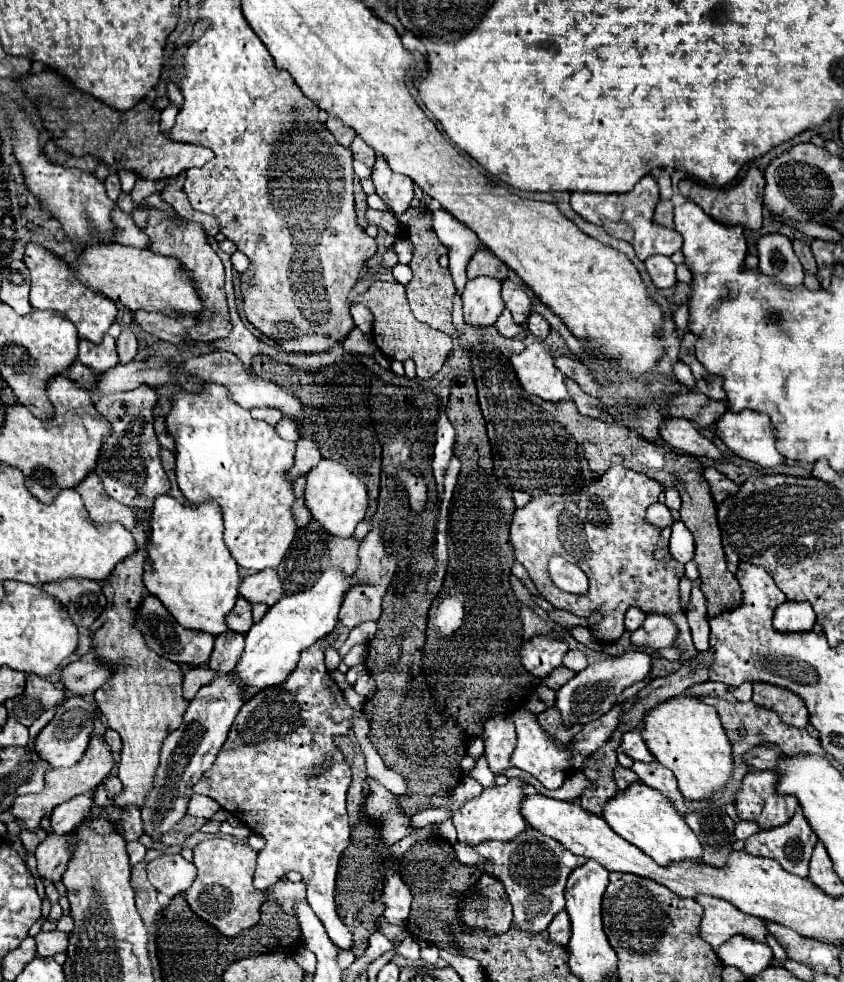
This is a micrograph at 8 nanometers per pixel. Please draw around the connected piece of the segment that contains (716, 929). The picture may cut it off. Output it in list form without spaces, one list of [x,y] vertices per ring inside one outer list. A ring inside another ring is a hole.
[[[700,894],[696,898],[696,902],[702,904],[702,908],[704,908],[700,936],[702,936],[702,940],[706,940],[712,946],[714,952],[718,952],[718,948],[736,934],[740,934],[748,940],[766,944],[764,922],[760,918],[744,914],[736,906],[732,906],[726,900],[720,900],[720,898]]]

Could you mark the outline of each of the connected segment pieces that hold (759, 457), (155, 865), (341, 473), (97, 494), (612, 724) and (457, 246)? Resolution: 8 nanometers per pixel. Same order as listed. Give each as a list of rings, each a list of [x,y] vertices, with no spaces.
[[[726,410],[724,416],[716,422],[716,430],[724,444],[744,460],[750,460],[762,468],[776,468],[786,462],[786,458],[776,450],[776,430],[766,414],[758,414],[752,410],[732,414],[730,410]]]
[[[166,854],[152,860],[148,866],[150,884],[164,896],[182,896],[196,878],[196,866],[186,862],[180,854]]]
[[[320,460],[316,468],[308,472],[308,482],[306,482],[306,506],[310,508],[312,516],[334,536],[348,538],[354,534],[356,524],[364,518],[366,508],[368,508],[368,494],[366,486],[360,482],[360,478],[352,472],[348,472],[346,466],[334,462],[334,460]]]
[[[96,472],[88,474],[86,480],[76,486],[76,490],[82,496],[82,502],[90,514],[90,518],[96,524],[120,522],[128,530],[132,530],[136,526],[134,510],[116,502],[114,498],[108,498],[108,494],[104,494],[104,486]]]
[[[622,702],[616,704],[602,718],[588,722],[582,728],[582,732],[576,734],[576,738],[574,738],[574,748],[576,748],[574,750],[574,768],[582,768],[584,756],[596,752],[598,748],[602,748],[608,742],[608,738],[620,724],[620,714],[622,714]]]
[[[442,208],[432,212],[432,228],[438,240],[448,248],[448,258],[450,258],[448,268],[452,272],[458,292],[462,292],[466,284],[466,264],[478,250],[478,246],[482,246],[482,242],[468,226],[458,222],[452,214],[448,214]]]

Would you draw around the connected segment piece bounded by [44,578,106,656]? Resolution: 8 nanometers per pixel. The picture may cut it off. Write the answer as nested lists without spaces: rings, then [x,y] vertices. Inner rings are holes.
[[[74,578],[74,580],[60,580],[60,582],[44,584],[44,590],[68,610],[70,618],[78,626],[80,644],[76,652],[80,656],[88,654],[92,650],[90,624],[102,614],[106,606],[106,598],[100,584],[94,580]]]

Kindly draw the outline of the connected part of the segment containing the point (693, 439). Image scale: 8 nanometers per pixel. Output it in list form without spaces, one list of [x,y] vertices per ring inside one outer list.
[[[670,418],[662,428],[660,428],[660,436],[676,450],[690,454],[690,456],[704,456],[704,458],[712,458],[712,460],[722,460],[724,452],[710,442],[708,438],[704,438],[688,420],[684,418]]]

